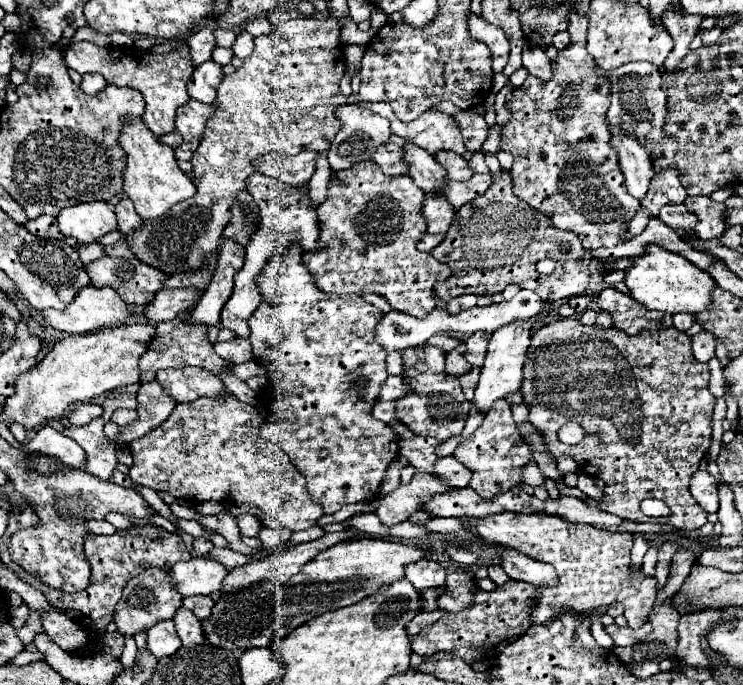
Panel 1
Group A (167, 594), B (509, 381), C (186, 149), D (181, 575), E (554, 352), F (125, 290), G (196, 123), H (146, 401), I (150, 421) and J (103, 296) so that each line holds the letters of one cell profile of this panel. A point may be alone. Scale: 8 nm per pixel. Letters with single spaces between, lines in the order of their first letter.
A
B
C G
D
E
F
H I
J

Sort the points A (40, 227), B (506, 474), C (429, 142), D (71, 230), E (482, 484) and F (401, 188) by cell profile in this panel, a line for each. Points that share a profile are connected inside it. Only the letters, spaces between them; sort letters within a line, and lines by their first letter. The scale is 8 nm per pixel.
A
B E
C
D
F

